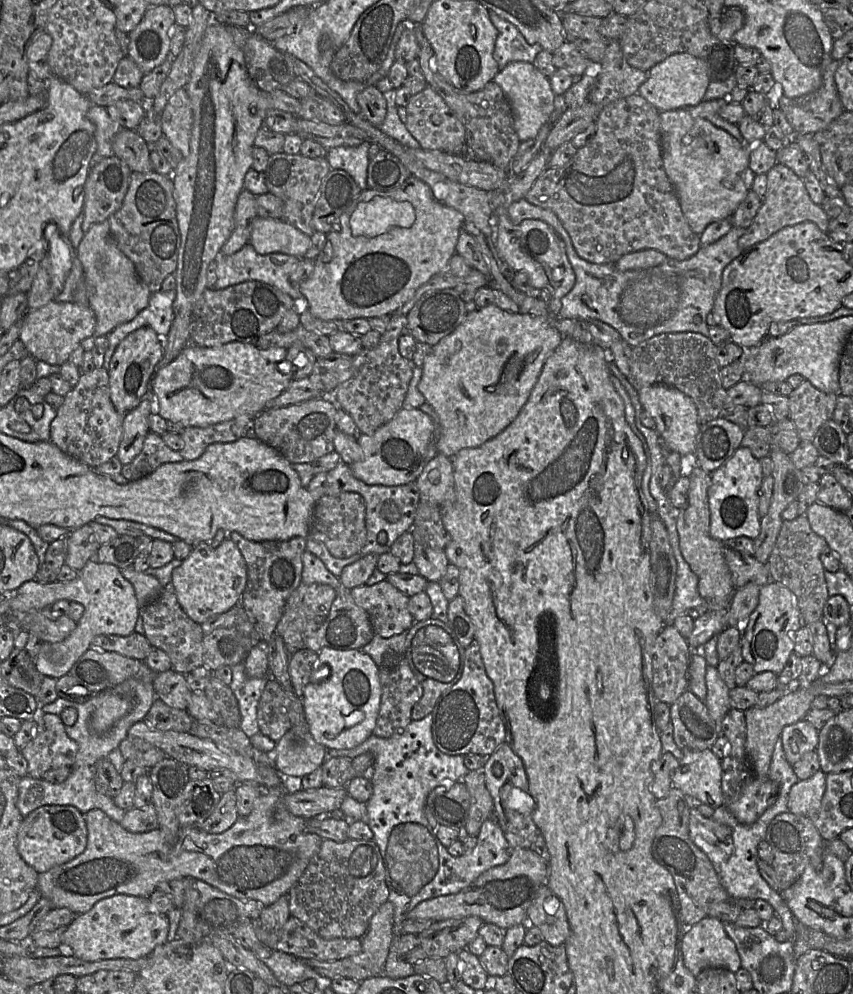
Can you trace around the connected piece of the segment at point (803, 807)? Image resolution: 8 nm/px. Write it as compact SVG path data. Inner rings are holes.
M821 770L806 780L799 780L788 794L788 811L811 817L819 810L825 790L826 774Z

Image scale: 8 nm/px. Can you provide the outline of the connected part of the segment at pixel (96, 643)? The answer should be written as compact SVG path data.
M136 632L129 636L98 635L92 640L91 647L97 650L116 652L144 662L151 650L151 645L145 635Z

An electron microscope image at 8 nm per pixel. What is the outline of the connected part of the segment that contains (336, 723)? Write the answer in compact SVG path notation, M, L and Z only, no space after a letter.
M325 647L318 652L318 666L329 666L329 678L319 683L308 683L302 697L305 720L313 739L326 749L352 749L373 734L379 714L381 685L379 667L360 649L337 650Z

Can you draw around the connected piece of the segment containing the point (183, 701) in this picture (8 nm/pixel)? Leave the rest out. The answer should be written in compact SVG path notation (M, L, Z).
M173 670L157 674L153 681L153 688L156 698L166 705L187 710L192 692L187 685L185 675Z

